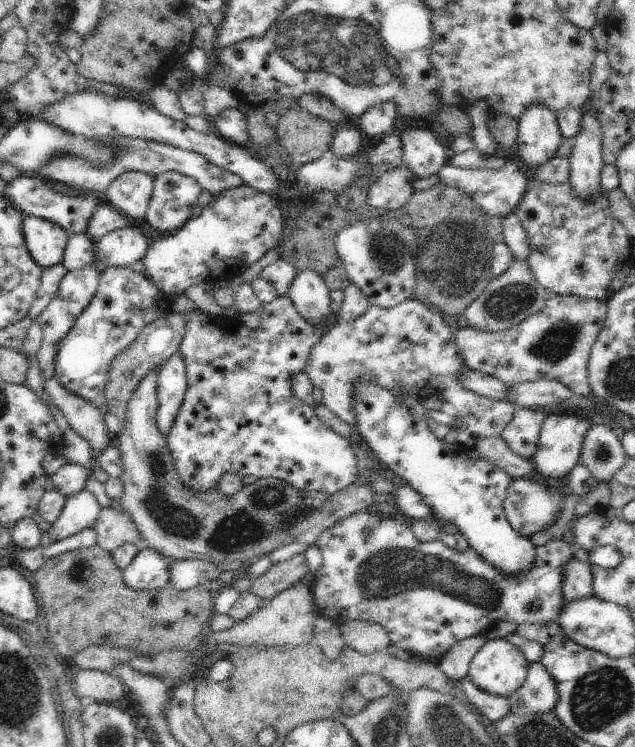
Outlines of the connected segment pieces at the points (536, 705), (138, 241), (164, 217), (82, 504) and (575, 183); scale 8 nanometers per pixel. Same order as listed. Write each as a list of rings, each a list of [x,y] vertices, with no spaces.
[[[541,662],[530,663],[526,680],[510,696],[513,715],[544,714],[553,710],[558,702],[555,680]]]
[[[137,226],[113,230],[95,242],[95,256],[109,267],[130,266],[148,249],[148,240]]]
[[[168,171],[155,177],[153,191],[144,222],[163,234],[180,230],[192,216],[203,191],[194,177],[178,171]]]
[[[82,489],[67,497],[60,516],[51,524],[48,534],[53,541],[61,541],[84,529],[94,529],[101,506],[97,496]]]
[[[586,111],[583,113],[581,129],[575,136],[569,172],[569,185],[583,201],[592,199],[601,188],[602,131],[598,119]]]

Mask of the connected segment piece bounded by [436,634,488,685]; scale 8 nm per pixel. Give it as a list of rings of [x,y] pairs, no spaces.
[[[482,634],[457,642],[441,656],[436,666],[449,678],[451,684],[458,685],[464,677],[468,676],[470,661],[487,640],[485,634]]]

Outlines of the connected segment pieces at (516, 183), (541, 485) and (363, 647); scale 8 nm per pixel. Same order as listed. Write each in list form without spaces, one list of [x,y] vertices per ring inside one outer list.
[[[510,161],[501,169],[460,168],[446,162],[438,173],[442,183],[468,193],[473,198],[475,206],[487,212],[490,217],[507,217],[510,215],[517,208],[528,189],[527,174]]]
[[[519,478],[511,481],[505,501],[503,502],[506,518],[512,528],[523,537],[531,538],[536,532],[546,530],[556,524],[564,507],[562,491],[553,491],[540,479]]]
[[[347,620],[340,632],[346,645],[365,655],[386,651],[391,644],[386,629],[370,621]]]

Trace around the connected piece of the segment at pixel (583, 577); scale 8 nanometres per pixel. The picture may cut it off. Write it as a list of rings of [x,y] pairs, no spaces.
[[[571,559],[565,569],[563,580],[563,600],[566,603],[594,597],[591,564]]]

